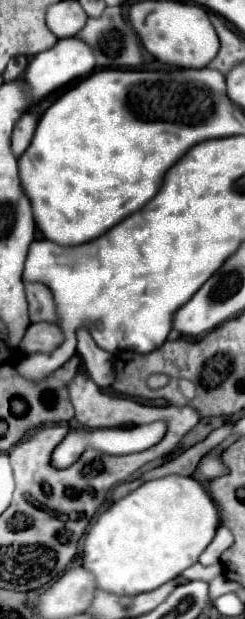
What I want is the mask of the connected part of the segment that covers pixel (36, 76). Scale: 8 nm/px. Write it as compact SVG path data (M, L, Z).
M63 38L57 40L57 44L45 52L39 52L37 56L33 56L33 60L29 62L27 70L25 70L25 82L29 86L29 100L31 104L37 104L41 98L45 98L49 92L73 82L75 78L83 78L87 76L91 70L95 68L95 60L93 60L93 52L91 48L81 42L79 38Z

